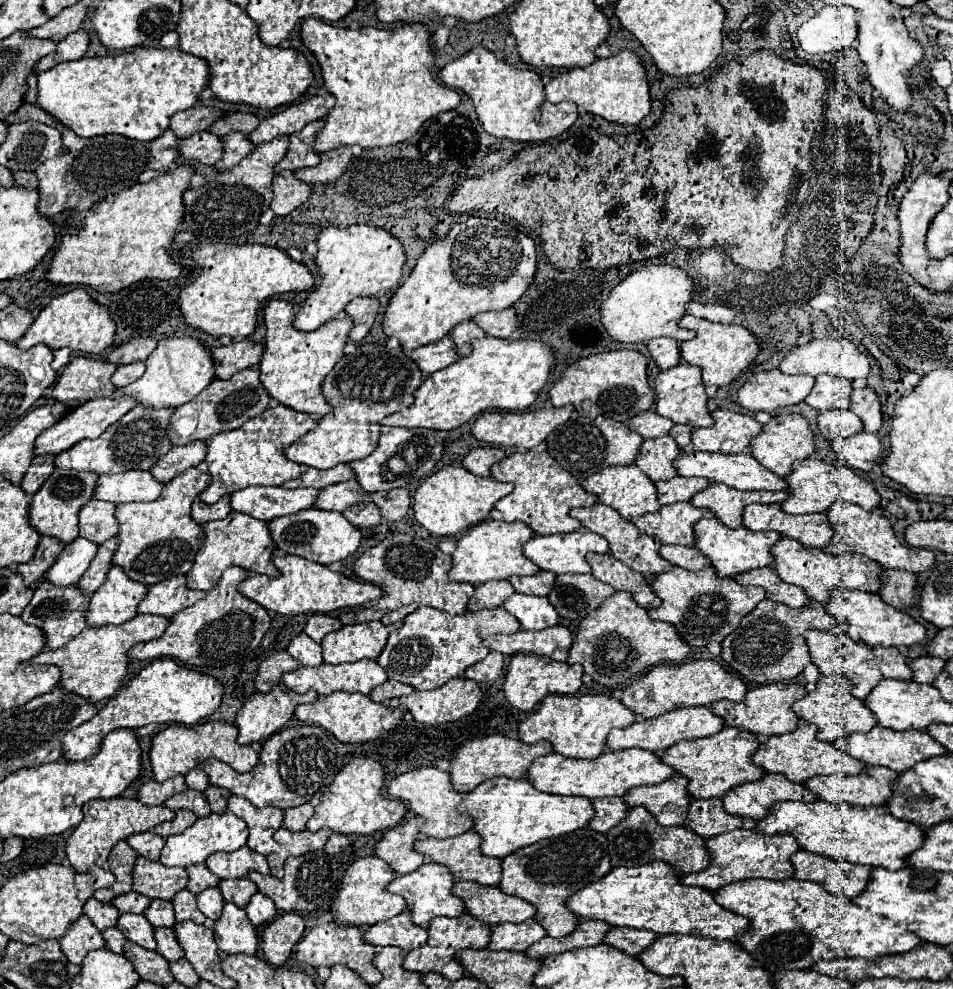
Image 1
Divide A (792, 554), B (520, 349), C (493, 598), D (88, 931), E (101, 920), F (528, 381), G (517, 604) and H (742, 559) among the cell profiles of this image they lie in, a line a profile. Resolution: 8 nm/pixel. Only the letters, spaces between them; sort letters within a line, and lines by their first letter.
A
B F
C
D
E
G
H

